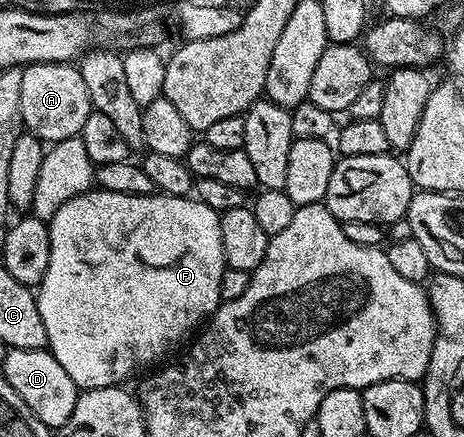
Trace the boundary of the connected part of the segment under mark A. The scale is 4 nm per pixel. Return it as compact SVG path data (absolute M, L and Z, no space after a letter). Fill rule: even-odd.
M42 62L24 68L22 122L25 129L41 142L54 145L63 139L79 136L82 126L86 126L86 118L90 118L93 110L90 90L86 90L86 82L82 82L82 74L75 63Z

